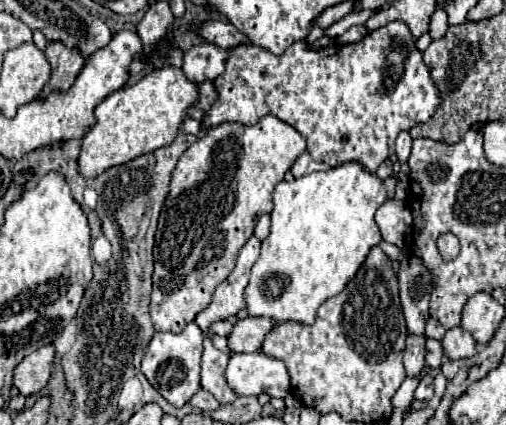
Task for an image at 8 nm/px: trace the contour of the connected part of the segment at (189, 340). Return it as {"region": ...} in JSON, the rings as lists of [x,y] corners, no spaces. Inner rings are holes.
{"region":[[[189,322],[179,334],[173,332],[155,332],[147,352],[141,362],[141,372],[147,376],[151,386],[173,406],[183,406],[189,398],[201,388],[199,372],[201,372],[201,352],[203,352],[205,332],[195,322]]]}

